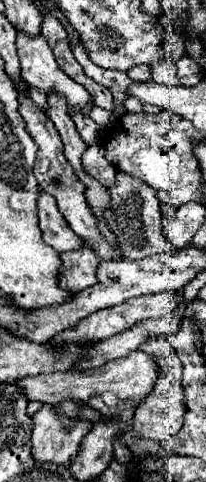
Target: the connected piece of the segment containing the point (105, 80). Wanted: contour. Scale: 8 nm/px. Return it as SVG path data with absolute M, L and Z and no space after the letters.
M78 43L78 45L74 47L74 57L76 57L76 61L82 65L82 69L84 69L84 73L86 73L88 77L92 77L96 83L100 83L100 85L104 85L104 87L108 87L108 89L112 91L115 106L113 111L114 117L120 119L122 115L125 115L127 111L124 109L123 104L124 99L126 99L128 85L132 85L132 79L130 79L124 71L106 71L106 69L102 69L102 67L94 65L94 63L88 59L88 55L86 55L86 51L84 51L84 47L82 47L82 43Z

